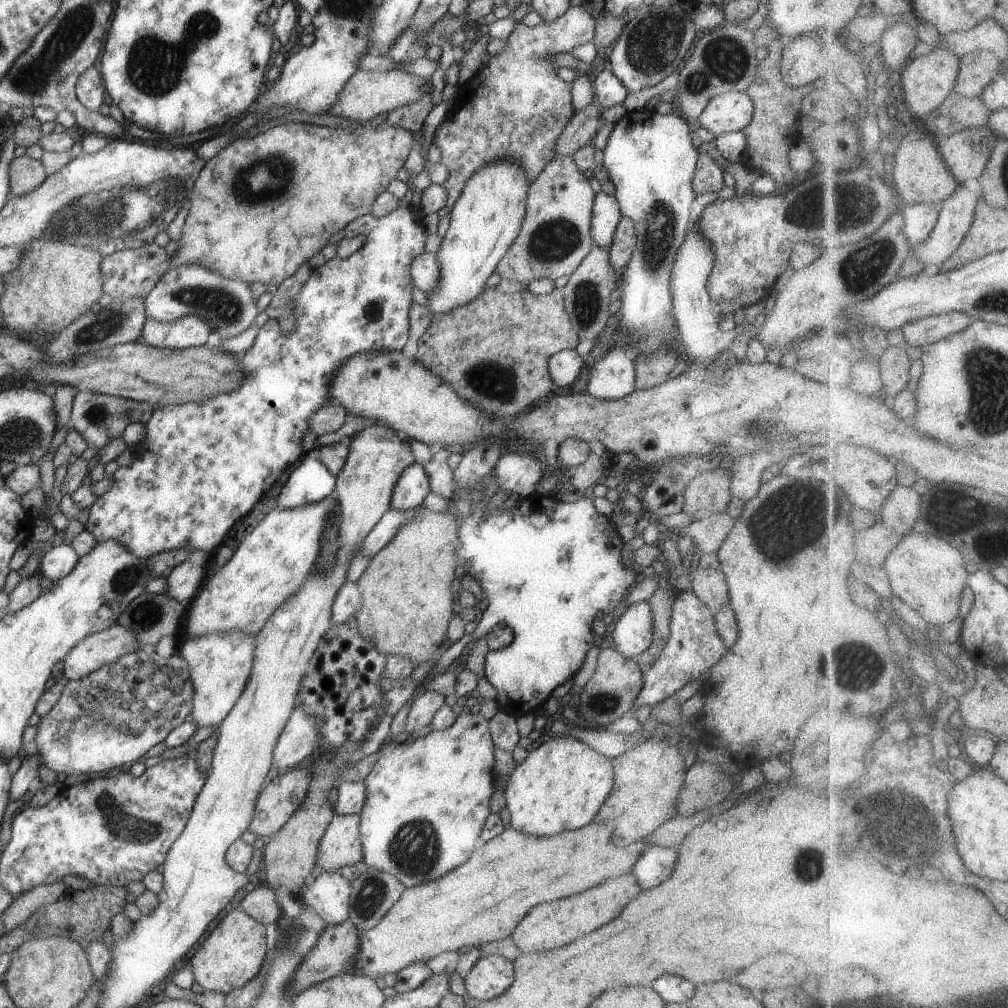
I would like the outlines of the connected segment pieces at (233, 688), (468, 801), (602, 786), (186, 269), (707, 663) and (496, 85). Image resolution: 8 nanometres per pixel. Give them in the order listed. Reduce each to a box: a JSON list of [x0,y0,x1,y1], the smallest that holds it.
[[178,631,257,728],[358,710,495,888],[504,736,614,837],[144,263,258,339],[632,590,726,712],[432,5,595,210]]

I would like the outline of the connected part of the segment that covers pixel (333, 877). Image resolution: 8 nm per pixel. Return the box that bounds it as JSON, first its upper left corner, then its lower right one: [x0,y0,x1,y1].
[300,871,350,924]

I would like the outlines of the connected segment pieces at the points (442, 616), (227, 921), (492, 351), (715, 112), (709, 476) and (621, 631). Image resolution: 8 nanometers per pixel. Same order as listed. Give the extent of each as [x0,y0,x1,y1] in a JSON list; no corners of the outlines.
[[356,507,459,668],[189,908,266,994],[415,287,579,418],[697,92,753,137],[683,469,730,522],[614,601,653,660]]

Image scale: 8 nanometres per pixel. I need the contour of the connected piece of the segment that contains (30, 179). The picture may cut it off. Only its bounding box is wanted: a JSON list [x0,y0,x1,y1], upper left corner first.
[9,155,46,197]

